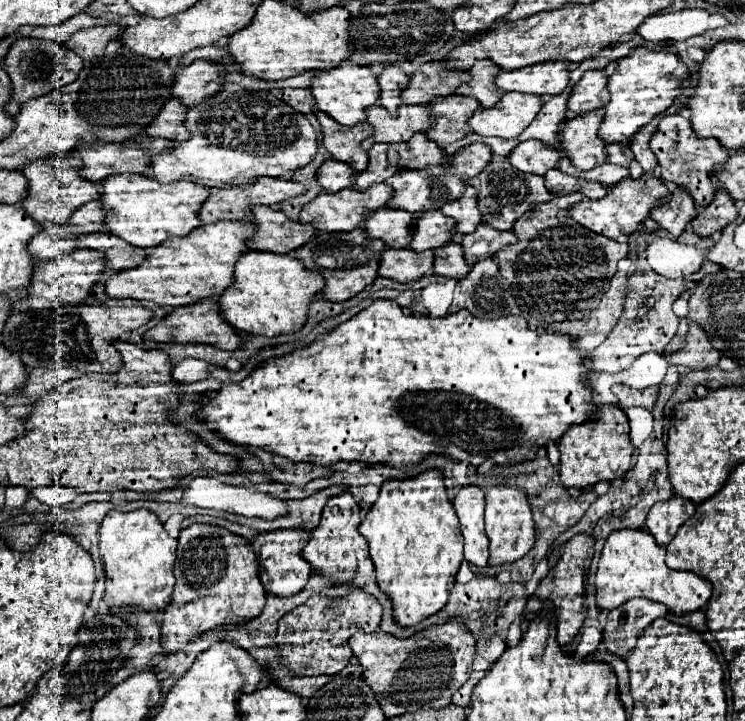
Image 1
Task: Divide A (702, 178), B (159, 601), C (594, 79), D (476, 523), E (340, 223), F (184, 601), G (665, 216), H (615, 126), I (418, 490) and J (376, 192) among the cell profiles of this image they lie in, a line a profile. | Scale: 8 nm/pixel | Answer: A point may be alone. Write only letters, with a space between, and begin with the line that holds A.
A
B
C
D
E J
F
G
H
I

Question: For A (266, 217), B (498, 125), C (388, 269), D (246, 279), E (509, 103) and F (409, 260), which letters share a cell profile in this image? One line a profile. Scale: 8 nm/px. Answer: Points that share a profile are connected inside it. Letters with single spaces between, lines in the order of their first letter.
A
B E
C F
D

